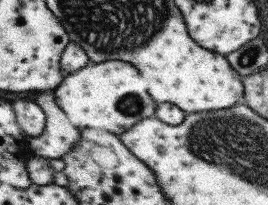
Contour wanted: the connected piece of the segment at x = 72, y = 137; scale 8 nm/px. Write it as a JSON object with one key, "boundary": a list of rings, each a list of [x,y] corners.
{"boundary":[[[54,91],[36,93],[35,101],[43,107],[47,125],[41,136],[24,134],[24,142],[35,156],[62,159],[79,142],[81,131],[65,115]]]}

